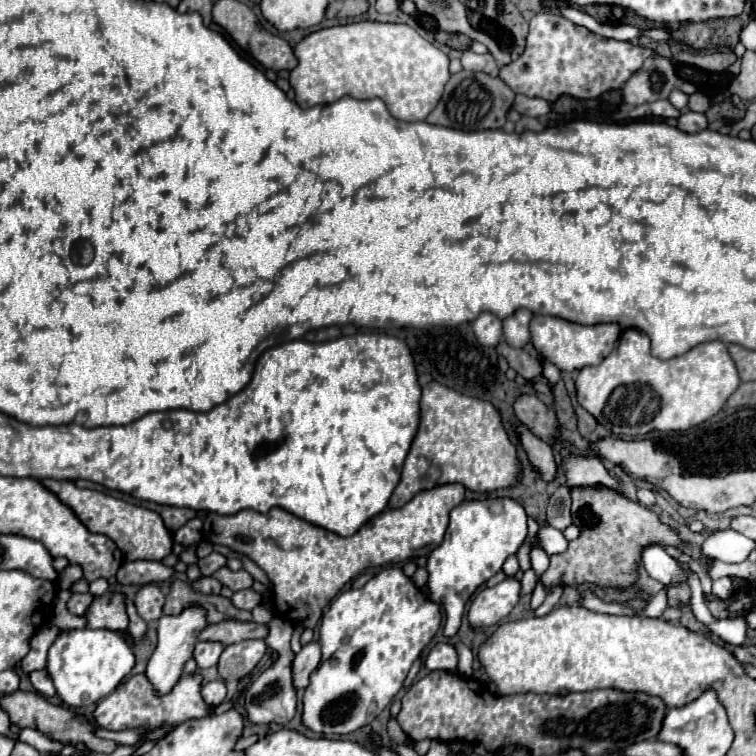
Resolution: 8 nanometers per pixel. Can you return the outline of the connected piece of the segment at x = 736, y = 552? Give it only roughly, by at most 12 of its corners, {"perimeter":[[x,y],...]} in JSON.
{"perimeter":[[719,530],[701,544],[711,560],[739,564],[755,542],[735,530]]}

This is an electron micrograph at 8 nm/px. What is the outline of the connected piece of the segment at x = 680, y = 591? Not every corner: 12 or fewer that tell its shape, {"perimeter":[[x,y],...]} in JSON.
{"perimeter":[[687,584],[669,588],[671,604],[687,604],[691,590]]}

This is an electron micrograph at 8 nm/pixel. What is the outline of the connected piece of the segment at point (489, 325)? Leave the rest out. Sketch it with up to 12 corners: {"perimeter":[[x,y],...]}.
{"perimeter":[[479,314],[471,328],[479,344],[497,346],[503,334],[501,320]]}

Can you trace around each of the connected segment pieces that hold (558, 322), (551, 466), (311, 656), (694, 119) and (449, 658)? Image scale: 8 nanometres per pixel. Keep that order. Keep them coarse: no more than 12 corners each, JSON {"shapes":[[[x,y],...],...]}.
{"shapes":[[[533,316],[531,342],[563,372],[599,364],[617,324]],[[521,422],[519,442],[541,480],[557,478],[553,450]],[[319,642],[305,644],[293,660],[295,686],[305,688],[321,664]],[[687,110],[677,128],[695,134],[707,128],[705,114]],[[435,644],[425,658],[429,670],[457,668],[451,644]]]}

